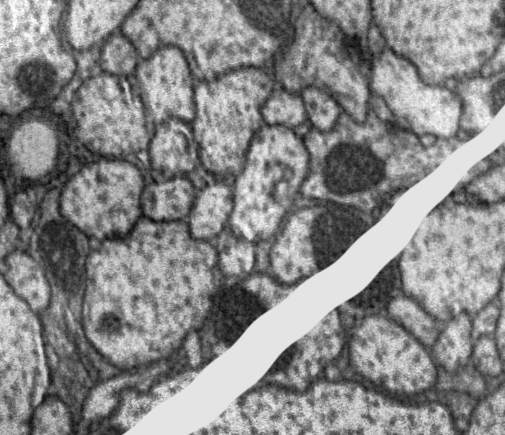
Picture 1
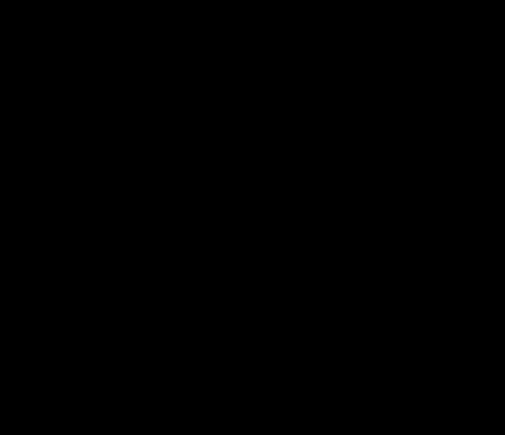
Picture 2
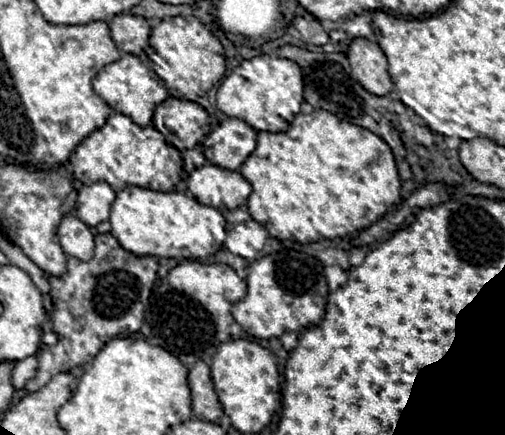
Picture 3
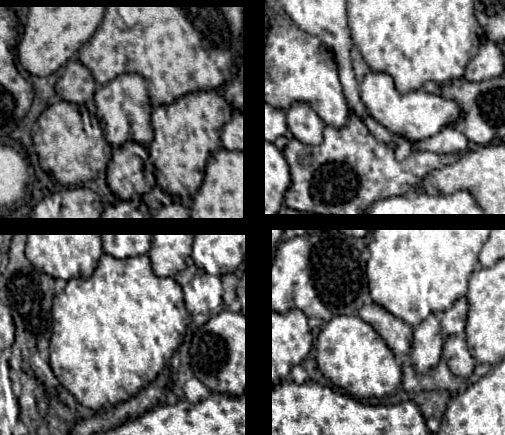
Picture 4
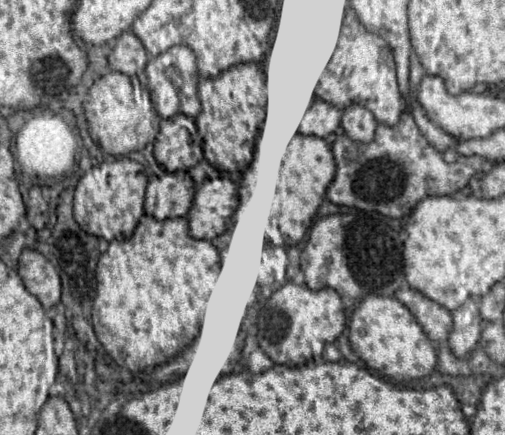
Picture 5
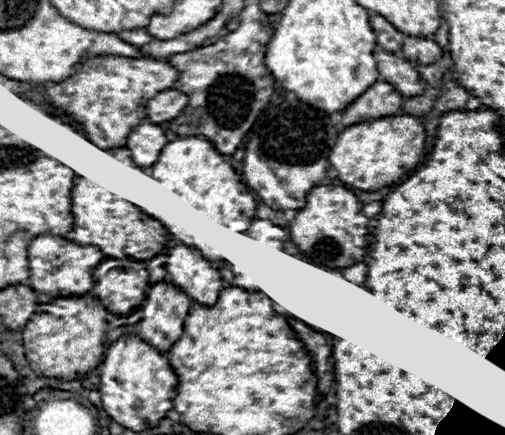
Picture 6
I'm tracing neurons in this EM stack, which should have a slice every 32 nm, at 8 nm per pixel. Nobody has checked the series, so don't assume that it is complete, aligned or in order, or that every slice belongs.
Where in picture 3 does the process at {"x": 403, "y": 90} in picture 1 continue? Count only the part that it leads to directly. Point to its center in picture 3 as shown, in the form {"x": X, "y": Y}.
{"x": 17, "y": 332}

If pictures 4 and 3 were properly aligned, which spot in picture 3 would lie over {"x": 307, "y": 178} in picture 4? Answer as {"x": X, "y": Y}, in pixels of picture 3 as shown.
{"x": 123, "y": 266}

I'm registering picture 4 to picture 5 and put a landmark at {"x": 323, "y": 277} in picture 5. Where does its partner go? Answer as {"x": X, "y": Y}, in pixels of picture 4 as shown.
{"x": 289, "y": 298}

